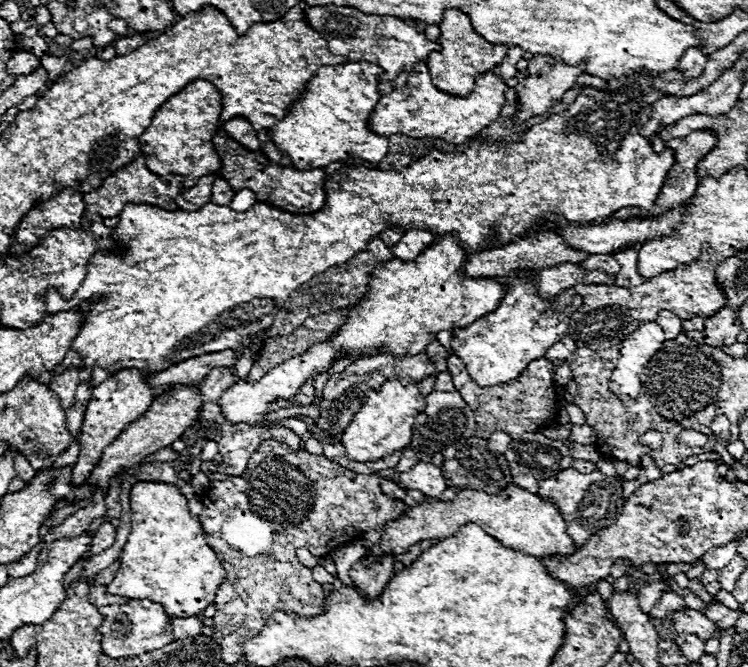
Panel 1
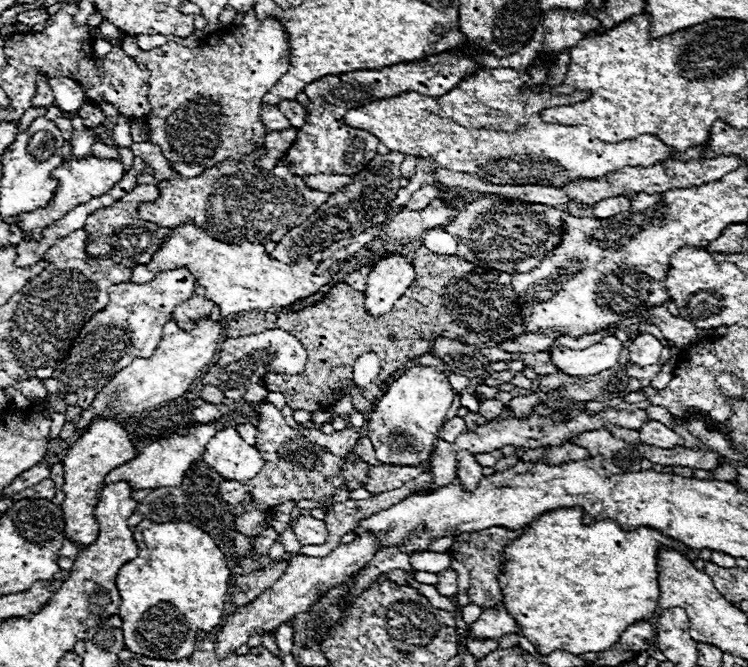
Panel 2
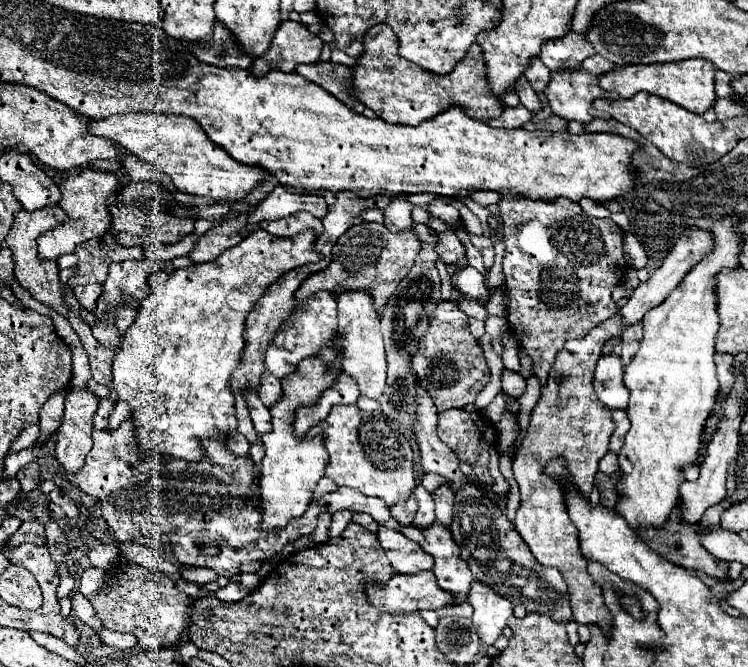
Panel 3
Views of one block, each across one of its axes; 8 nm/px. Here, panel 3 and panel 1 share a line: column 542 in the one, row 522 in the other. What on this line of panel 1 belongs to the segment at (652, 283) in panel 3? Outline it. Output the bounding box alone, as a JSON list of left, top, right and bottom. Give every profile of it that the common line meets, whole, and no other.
[366,484,576,564]

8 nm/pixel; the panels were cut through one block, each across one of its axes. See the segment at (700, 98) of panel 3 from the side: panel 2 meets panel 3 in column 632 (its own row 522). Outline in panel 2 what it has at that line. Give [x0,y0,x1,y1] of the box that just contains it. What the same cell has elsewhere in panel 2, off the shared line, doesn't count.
[62,418,136,550]

